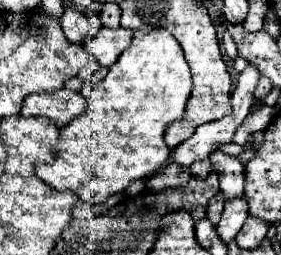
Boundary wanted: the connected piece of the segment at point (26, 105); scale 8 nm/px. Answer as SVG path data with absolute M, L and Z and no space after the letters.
M59 89L51 93L39 93L29 95L23 101L21 115L25 117L49 117L57 127L67 125L71 119L81 115L85 111L87 103L81 93Z

